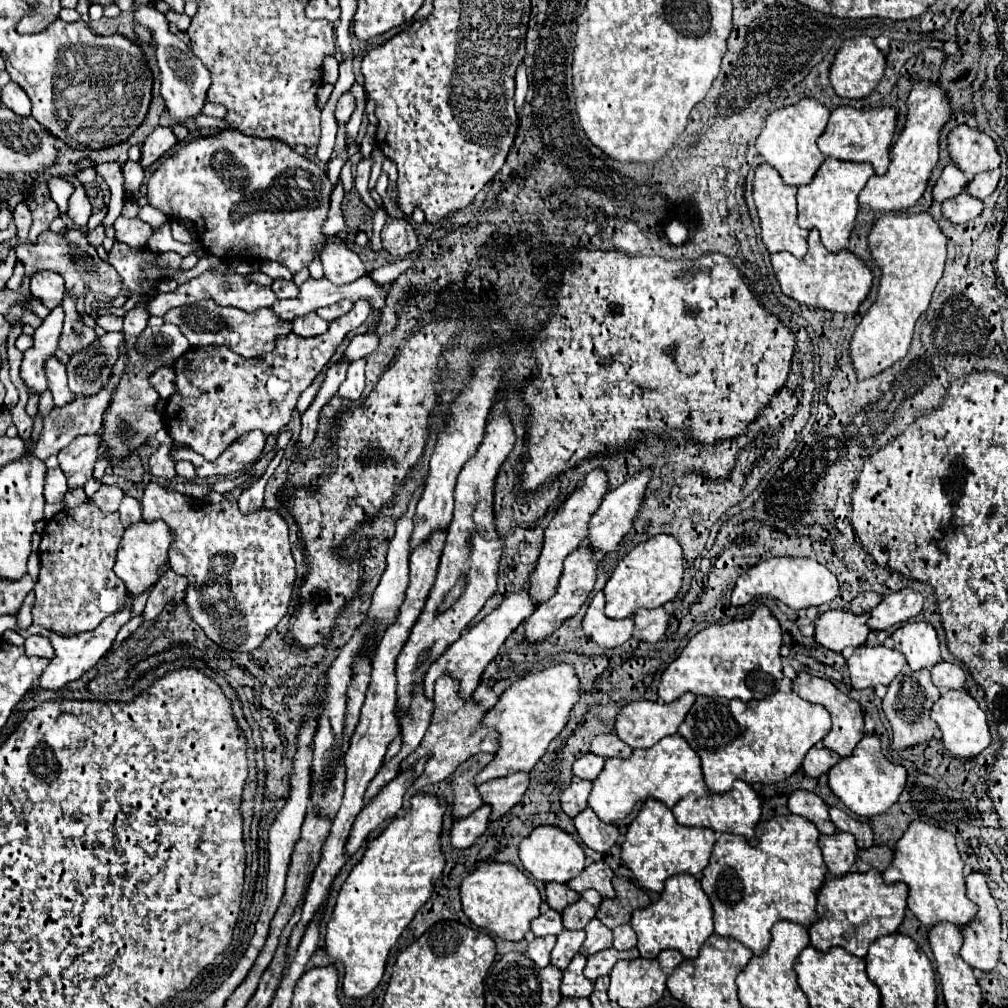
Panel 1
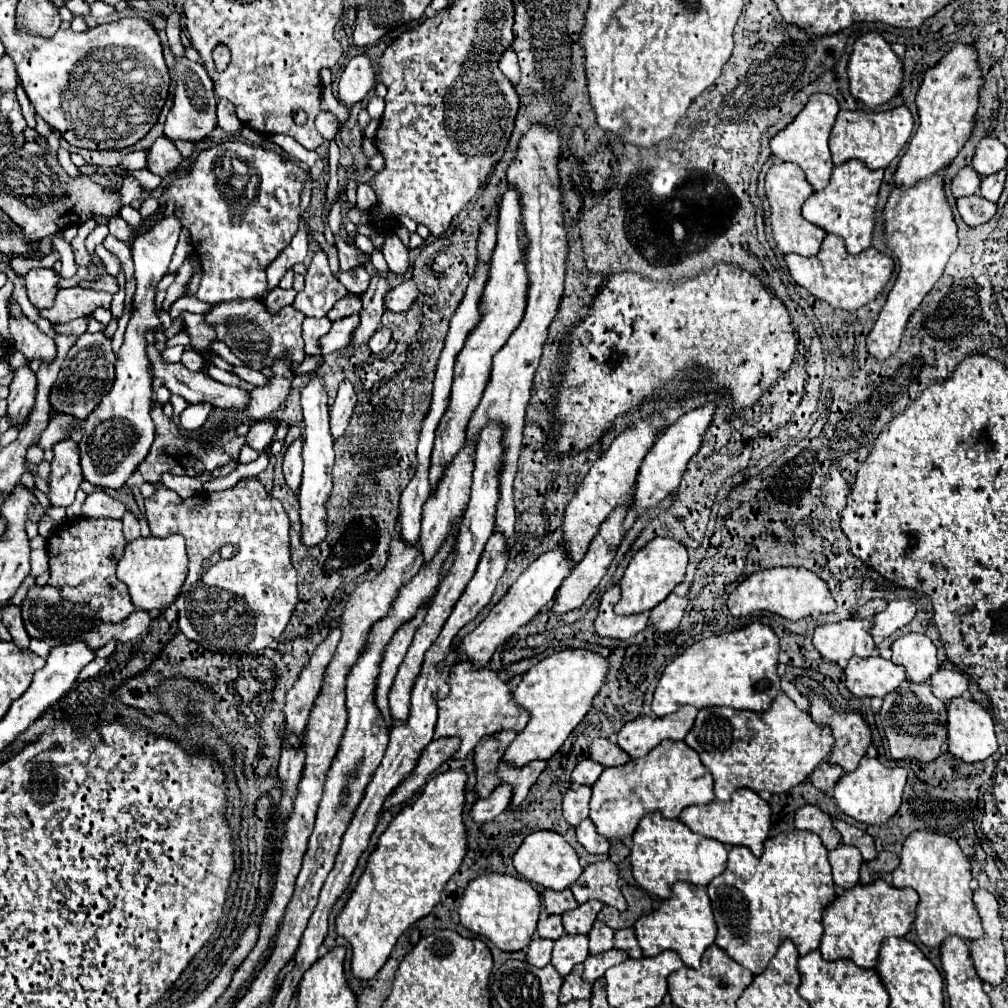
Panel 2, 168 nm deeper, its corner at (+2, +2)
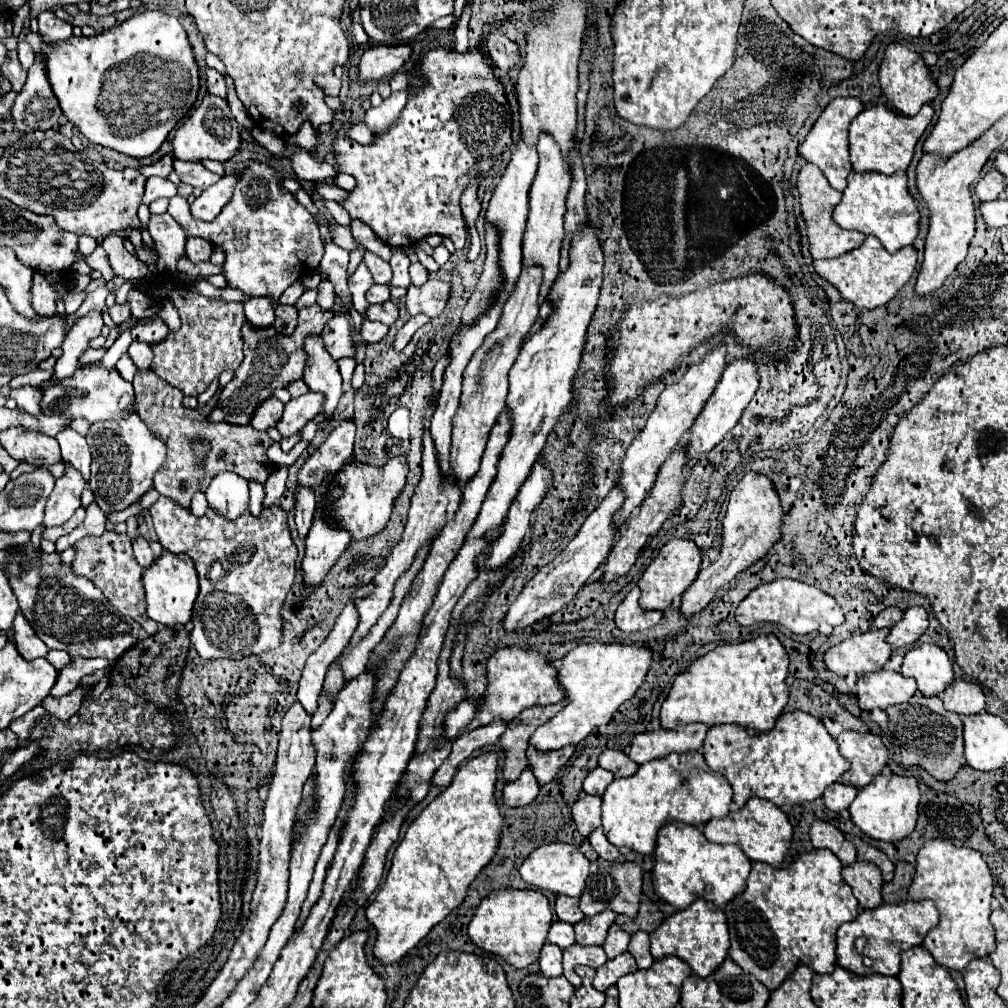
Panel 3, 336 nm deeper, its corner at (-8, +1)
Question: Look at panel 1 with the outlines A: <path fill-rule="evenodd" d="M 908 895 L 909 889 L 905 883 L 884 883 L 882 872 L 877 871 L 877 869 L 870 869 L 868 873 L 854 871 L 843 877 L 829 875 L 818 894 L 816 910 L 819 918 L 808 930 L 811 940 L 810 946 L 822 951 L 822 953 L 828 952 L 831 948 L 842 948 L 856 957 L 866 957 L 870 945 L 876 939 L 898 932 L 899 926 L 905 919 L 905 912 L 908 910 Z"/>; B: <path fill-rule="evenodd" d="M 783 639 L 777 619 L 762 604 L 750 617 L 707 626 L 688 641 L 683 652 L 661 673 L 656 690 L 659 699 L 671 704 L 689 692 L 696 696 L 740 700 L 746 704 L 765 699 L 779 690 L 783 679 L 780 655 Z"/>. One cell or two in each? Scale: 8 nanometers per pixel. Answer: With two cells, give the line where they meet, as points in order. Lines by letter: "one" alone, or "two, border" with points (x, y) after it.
A: one
B: one

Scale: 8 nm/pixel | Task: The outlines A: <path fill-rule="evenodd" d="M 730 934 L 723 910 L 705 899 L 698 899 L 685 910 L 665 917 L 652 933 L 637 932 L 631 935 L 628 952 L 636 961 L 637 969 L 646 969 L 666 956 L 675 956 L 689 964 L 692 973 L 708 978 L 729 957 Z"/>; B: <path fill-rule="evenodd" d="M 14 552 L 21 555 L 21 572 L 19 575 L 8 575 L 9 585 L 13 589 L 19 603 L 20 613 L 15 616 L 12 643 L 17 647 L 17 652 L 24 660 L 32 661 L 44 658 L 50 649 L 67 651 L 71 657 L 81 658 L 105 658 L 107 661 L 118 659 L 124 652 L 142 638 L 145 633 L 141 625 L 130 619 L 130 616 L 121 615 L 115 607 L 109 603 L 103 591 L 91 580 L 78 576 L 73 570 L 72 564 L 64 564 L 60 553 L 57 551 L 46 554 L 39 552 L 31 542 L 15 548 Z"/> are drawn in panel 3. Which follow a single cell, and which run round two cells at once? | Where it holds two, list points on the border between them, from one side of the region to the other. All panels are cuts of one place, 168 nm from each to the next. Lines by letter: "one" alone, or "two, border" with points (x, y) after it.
A: two, border (650, 933), (649, 951), (654, 960)
B: two, border (20, 613), (34, 633), (50, 648)

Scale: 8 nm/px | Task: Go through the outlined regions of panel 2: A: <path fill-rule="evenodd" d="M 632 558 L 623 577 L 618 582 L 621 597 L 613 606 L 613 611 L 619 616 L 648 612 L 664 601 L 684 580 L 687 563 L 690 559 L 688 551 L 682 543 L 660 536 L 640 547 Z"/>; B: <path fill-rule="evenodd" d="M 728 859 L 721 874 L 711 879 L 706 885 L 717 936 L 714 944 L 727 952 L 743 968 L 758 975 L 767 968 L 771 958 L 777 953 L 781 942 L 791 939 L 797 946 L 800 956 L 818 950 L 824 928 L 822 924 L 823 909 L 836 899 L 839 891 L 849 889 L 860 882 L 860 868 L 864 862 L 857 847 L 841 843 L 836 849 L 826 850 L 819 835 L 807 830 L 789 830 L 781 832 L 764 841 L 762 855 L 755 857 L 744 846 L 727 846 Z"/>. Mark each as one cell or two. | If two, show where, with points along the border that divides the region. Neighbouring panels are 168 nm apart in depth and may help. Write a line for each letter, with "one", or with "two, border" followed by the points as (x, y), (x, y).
A: one
B: two, border (828, 850), (827, 859), (831, 867), (831, 878), (837, 890)

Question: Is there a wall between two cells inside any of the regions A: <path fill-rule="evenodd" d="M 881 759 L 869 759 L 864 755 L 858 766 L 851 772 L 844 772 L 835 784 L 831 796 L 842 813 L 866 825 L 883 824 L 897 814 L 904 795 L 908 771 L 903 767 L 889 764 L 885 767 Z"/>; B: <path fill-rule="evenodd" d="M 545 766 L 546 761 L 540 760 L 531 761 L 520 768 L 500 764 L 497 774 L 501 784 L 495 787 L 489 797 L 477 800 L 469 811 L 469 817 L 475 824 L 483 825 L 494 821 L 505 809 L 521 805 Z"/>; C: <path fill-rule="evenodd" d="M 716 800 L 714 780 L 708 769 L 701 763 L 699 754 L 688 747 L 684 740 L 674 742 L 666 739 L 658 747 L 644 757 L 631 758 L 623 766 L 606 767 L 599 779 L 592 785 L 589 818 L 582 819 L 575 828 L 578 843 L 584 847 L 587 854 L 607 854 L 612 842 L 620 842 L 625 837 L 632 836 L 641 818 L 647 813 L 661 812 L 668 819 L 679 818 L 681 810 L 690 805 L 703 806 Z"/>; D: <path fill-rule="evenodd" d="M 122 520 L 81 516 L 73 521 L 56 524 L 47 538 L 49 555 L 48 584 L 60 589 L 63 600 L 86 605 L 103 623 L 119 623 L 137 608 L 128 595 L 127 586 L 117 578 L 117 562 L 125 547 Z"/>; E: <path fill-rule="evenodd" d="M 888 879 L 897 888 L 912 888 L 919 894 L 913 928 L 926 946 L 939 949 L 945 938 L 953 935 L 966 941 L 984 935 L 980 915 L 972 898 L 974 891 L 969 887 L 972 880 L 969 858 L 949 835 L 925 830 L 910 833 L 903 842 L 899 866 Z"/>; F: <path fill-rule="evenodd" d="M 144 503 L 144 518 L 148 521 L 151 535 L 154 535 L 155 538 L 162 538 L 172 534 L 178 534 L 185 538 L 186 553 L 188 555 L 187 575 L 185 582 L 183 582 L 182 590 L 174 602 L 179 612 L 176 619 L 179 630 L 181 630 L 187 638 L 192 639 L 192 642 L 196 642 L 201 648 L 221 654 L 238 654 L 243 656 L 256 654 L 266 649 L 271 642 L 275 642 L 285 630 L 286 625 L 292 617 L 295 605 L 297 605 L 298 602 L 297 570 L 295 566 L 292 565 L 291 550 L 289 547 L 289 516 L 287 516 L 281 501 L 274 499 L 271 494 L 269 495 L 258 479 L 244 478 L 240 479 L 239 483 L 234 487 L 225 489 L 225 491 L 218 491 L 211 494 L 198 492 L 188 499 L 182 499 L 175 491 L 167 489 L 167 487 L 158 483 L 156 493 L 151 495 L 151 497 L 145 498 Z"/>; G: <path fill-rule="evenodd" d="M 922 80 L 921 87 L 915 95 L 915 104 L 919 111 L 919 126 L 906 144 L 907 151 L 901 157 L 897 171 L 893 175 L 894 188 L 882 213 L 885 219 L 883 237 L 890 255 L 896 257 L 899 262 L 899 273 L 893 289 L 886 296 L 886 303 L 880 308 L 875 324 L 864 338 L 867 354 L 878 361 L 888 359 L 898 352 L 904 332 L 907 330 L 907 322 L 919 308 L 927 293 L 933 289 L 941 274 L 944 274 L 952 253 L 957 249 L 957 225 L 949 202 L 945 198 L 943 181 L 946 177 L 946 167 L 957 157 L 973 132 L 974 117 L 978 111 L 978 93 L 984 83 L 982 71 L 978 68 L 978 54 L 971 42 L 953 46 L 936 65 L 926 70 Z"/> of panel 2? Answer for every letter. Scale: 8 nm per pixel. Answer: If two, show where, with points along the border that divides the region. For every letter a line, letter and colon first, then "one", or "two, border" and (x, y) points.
A: one
B: two, border (501, 784), (506, 783), (510, 787), (511, 796), (508, 807)
C: two, border (589, 817), (594, 827), (611, 842)
D: one
E: one
F: one
G: two, border (945, 168), (931, 176), (922, 178), (913, 186), (894, 188)

